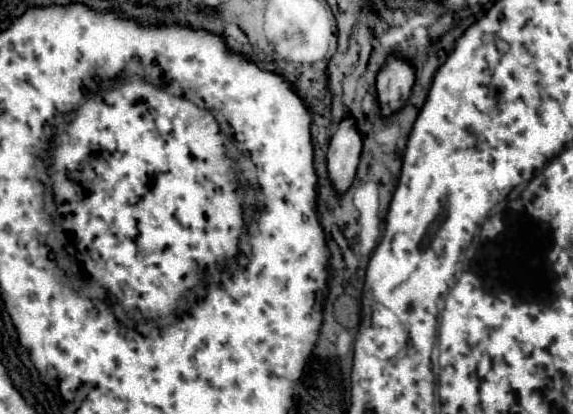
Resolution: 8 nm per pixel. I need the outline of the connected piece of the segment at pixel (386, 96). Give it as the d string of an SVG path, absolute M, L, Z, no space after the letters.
M389 57L377 75L377 93L381 113L391 115L399 111L411 93L415 83L415 67L403 57Z

